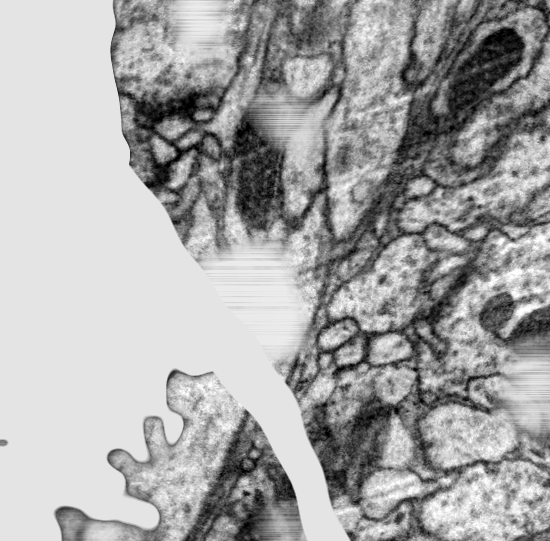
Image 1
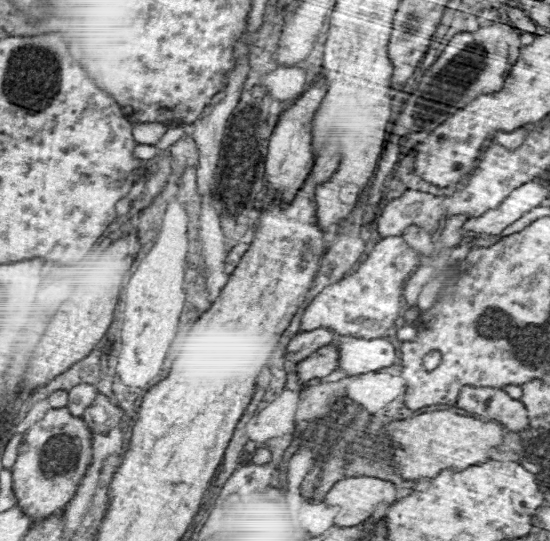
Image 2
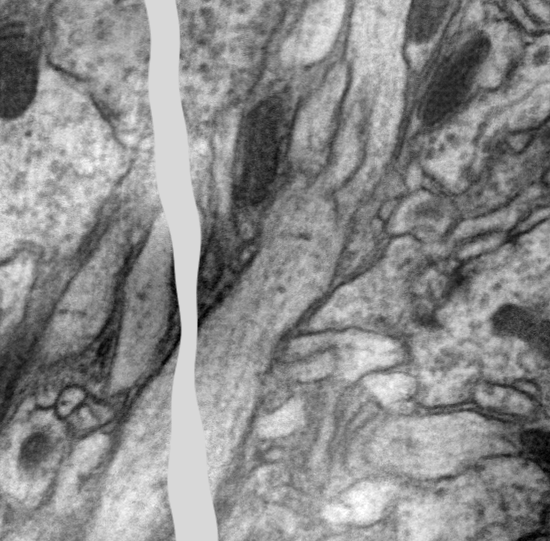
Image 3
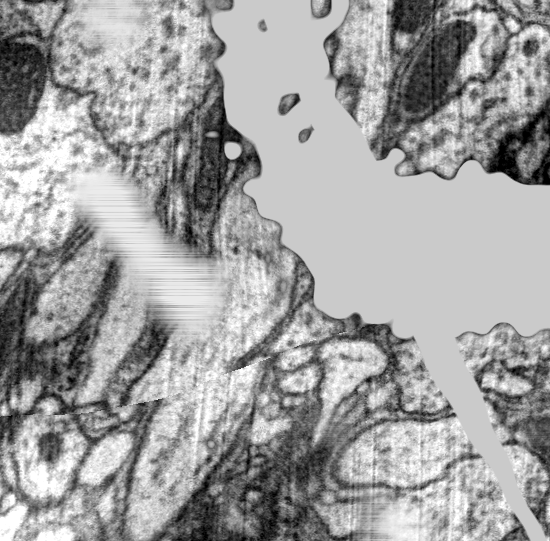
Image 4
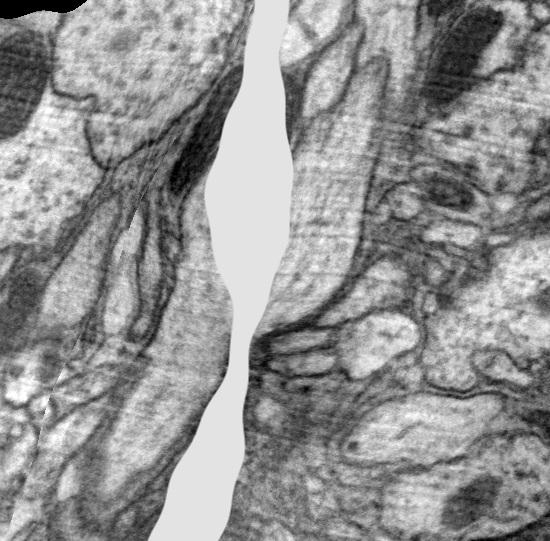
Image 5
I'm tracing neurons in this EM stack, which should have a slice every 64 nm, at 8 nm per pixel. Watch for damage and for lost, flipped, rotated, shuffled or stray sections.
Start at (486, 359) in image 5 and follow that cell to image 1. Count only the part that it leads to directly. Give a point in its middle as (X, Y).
(485, 392)

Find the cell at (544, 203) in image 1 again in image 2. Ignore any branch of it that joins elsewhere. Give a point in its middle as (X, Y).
(529, 196)

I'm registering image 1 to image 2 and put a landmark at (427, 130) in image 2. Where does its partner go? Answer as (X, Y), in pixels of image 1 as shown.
(452, 118)

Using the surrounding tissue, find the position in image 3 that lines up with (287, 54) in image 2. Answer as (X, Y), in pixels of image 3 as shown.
(306, 53)

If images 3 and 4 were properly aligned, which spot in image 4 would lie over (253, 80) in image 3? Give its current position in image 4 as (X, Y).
(208, 84)

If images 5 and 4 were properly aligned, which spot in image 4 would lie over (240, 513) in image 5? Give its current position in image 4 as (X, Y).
(215, 531)

